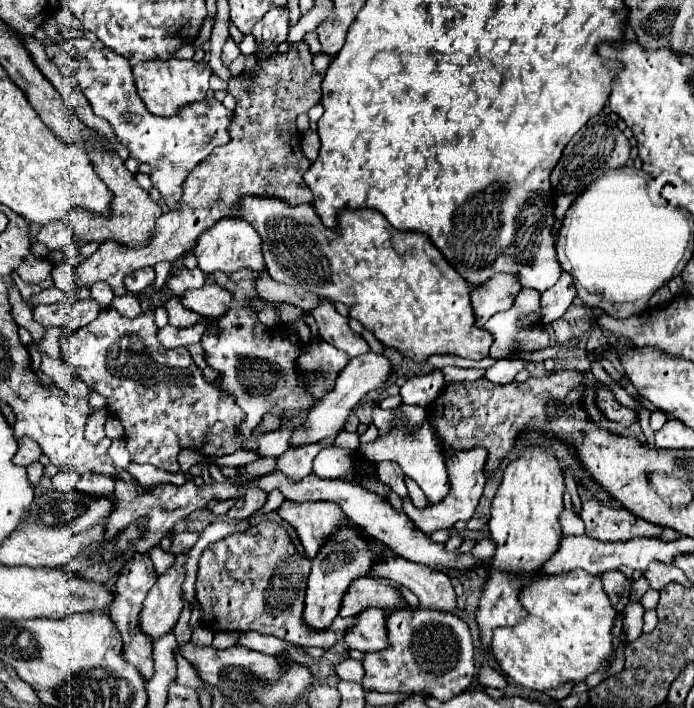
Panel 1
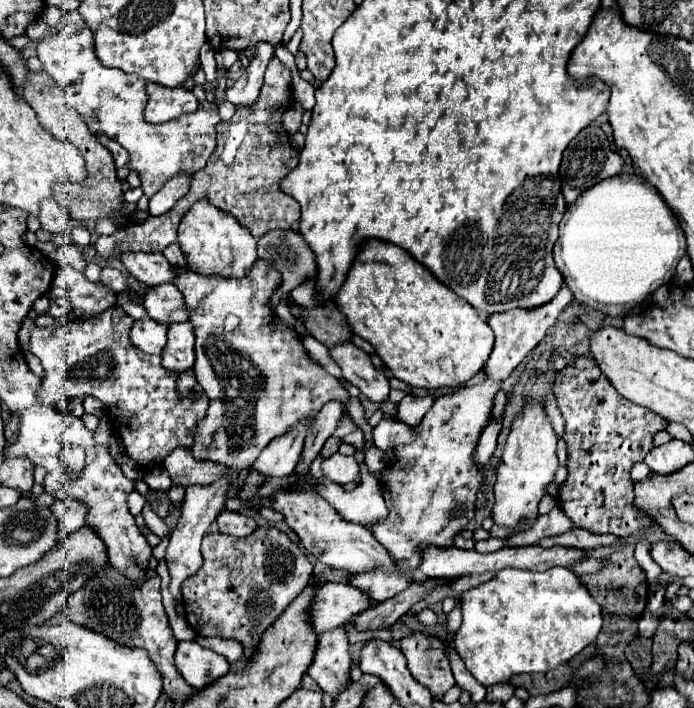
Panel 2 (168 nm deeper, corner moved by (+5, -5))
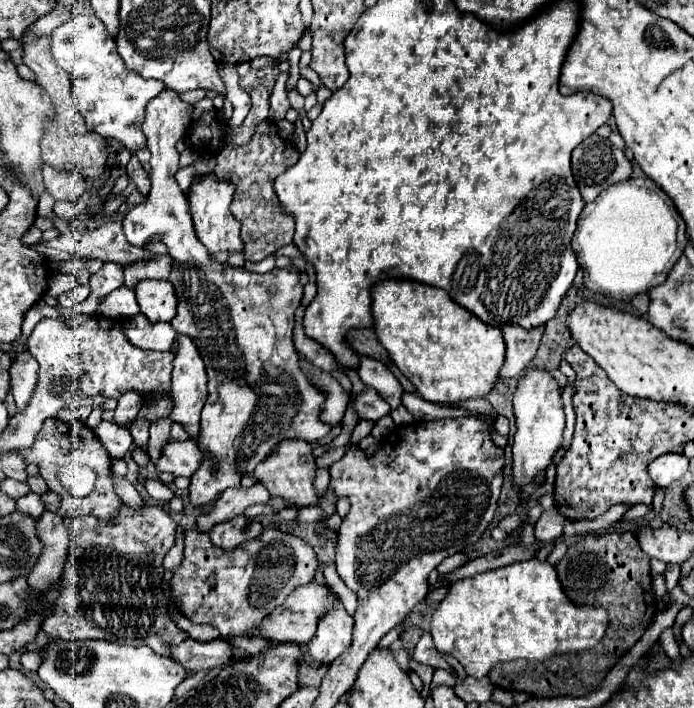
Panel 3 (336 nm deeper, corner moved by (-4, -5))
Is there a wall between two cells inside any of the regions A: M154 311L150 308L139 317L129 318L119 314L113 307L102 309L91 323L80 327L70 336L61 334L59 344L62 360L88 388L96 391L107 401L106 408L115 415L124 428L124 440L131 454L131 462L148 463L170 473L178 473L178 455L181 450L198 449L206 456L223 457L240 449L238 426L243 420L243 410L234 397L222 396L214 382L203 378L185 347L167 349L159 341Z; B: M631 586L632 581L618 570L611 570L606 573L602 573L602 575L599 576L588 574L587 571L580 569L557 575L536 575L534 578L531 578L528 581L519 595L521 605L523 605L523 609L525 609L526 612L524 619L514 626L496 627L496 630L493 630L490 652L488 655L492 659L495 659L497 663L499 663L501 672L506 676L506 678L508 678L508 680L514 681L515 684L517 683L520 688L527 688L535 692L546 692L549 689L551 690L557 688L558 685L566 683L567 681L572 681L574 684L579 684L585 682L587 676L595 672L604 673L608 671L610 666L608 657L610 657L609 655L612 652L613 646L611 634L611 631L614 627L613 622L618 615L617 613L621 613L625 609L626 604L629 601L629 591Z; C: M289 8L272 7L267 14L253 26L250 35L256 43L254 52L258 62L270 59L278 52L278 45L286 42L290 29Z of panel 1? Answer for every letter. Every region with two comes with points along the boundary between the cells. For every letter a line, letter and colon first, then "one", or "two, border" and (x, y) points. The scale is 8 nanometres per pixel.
A: one
B: two, border (598, 576), (611, 601), (612, 607), (617, 612)
C: one

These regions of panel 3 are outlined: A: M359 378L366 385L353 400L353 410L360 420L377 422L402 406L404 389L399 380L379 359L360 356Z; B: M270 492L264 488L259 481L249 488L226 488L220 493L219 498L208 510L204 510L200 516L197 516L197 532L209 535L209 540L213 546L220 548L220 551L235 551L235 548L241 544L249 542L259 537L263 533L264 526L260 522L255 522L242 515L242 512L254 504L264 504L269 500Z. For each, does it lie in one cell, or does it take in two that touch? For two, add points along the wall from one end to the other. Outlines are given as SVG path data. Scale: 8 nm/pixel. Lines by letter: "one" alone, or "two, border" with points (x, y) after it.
A: two, border (366, 386), (372, 387), (392, 408)
B: two, border (241, 515), (234, 515), (230, 519), (215, 525), (208, 534)

